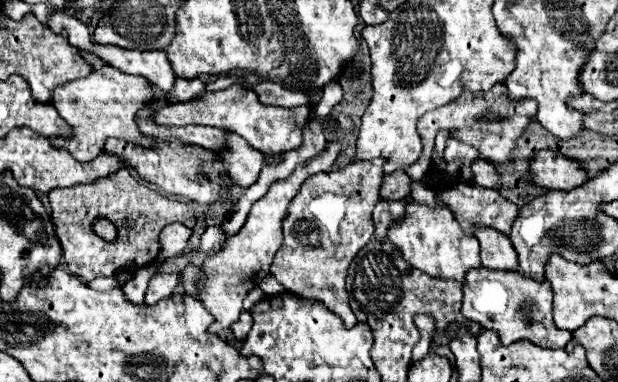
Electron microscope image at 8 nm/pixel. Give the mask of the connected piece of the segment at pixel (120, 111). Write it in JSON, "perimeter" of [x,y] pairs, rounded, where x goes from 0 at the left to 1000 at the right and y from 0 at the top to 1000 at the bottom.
{"perimeter":[[[168,168],[142,204],[129,204],[91,230],[84,272],[110,319],[110,330],[117,330],[117,361],[81,361],[81,372],[91,387],[107,387],[126,424],[142,424],[165,403],[172,366],[181,356],[214,377],[227,377],[233,387],[246,387],[246,361],[230,351],[220,325],[220,293],[239,283],[246,267],[252,267],[252,251],[249,225],[239,204],[201,194],[191,178]]]}

